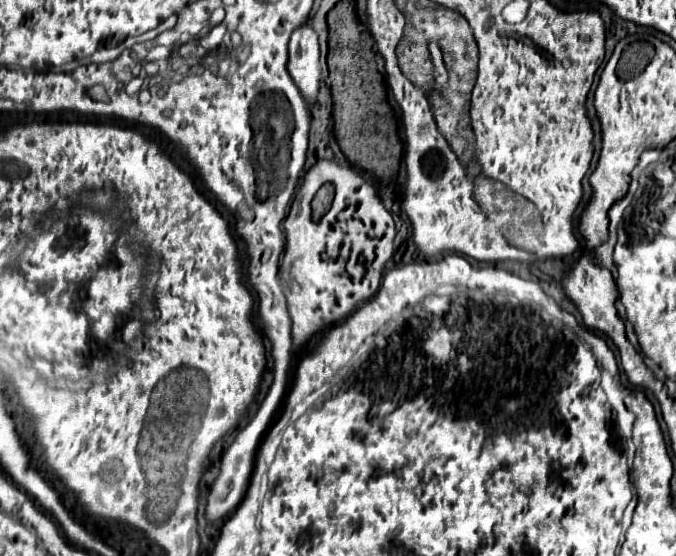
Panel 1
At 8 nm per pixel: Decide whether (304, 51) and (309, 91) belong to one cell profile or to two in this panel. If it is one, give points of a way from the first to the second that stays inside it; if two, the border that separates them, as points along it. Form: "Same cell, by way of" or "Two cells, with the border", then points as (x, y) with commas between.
Same cell, by way of (310, 71)

